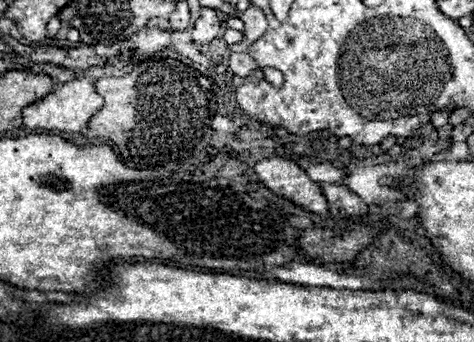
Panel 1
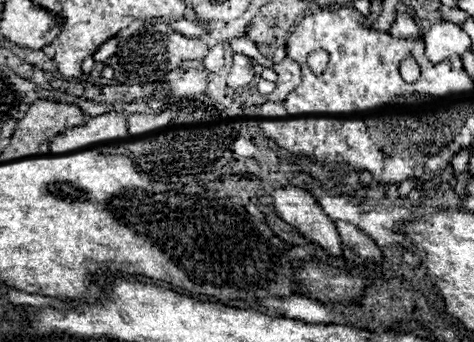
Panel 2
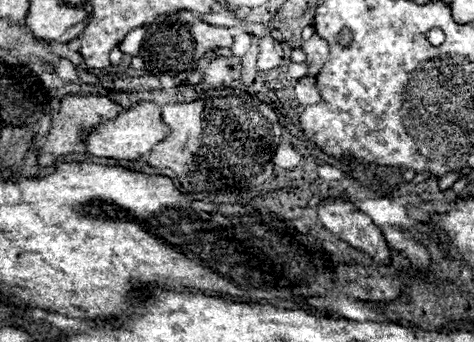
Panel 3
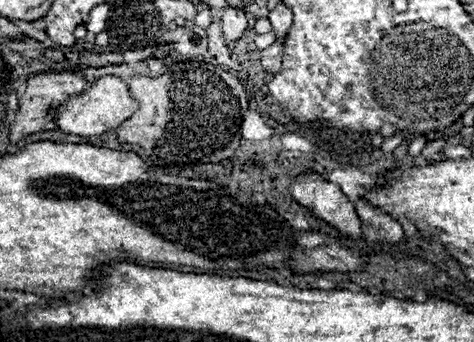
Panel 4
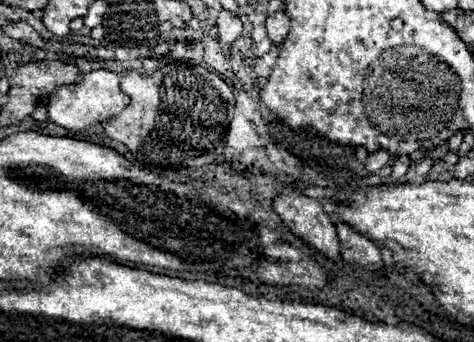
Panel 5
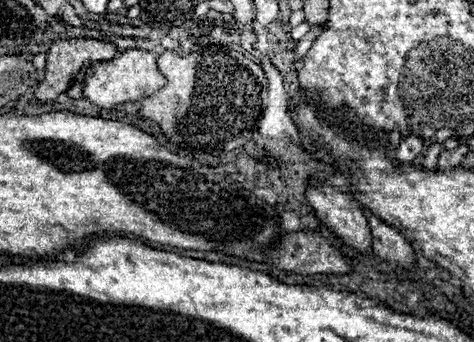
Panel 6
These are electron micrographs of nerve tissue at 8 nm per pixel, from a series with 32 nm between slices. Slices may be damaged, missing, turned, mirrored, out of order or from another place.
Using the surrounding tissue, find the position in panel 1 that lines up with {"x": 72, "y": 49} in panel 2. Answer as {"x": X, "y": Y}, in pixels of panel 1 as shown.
{"x": 35, "y": 13}

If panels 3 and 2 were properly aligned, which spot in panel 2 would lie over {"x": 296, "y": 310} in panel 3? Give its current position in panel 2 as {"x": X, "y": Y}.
{"x": 246, "y": 309}

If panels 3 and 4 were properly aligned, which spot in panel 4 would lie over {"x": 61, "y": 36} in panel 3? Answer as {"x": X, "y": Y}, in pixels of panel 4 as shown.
{"x": 24, "y": 15}

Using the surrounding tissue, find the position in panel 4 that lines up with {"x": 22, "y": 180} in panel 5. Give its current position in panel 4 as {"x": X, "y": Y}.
{"x": 40, "y": 191}

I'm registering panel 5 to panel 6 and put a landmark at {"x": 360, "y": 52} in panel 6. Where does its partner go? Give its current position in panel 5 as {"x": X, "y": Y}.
{"x": 324, "y": 64}

